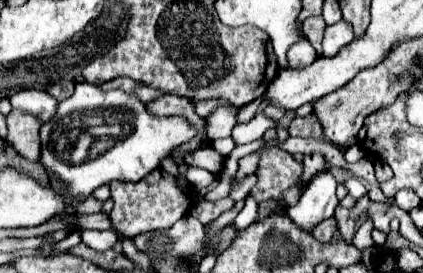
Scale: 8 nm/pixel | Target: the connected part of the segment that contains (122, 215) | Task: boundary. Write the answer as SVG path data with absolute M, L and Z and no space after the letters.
M160 168L150 172L144 180L136 182L136 184L112 182L110 190L112 190L112 202L114 202L110 220L112 220L114 228L118 230L118 234L126 234L130 238L144 234L144 232L170 228L174 222L178 222L182 216L186 216L190 204L194 202L192 192L182 192L176 184L176 178Z

